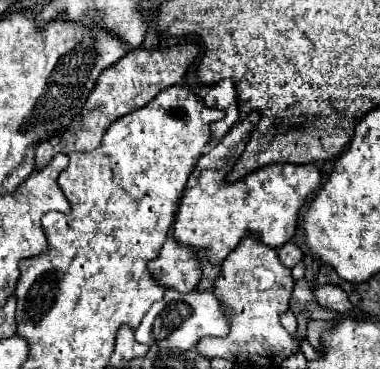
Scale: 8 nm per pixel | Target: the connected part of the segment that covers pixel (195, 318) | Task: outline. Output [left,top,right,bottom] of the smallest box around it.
[135,291,229,349]

